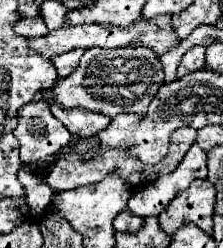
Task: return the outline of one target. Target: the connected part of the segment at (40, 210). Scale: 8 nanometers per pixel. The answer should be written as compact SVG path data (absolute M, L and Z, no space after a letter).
M20 169L18 179L26 189L26 201L28 201L28 207L32 211L32 215L34 217L44 215L48 211L48 207L50 207L54 191L44 181L40 181L40 177L36 177L36 175L32 175L32 173L24 171L24 169Z

